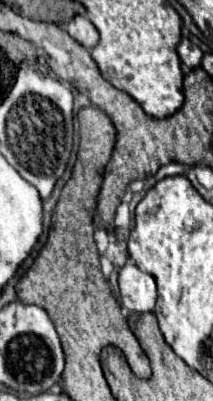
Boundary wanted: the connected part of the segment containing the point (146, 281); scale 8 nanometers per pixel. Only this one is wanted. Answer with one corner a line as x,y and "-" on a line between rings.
131,259
119,271
119,289
121,305
135,313
153,311
155,307
155,279
149,273
143,273

